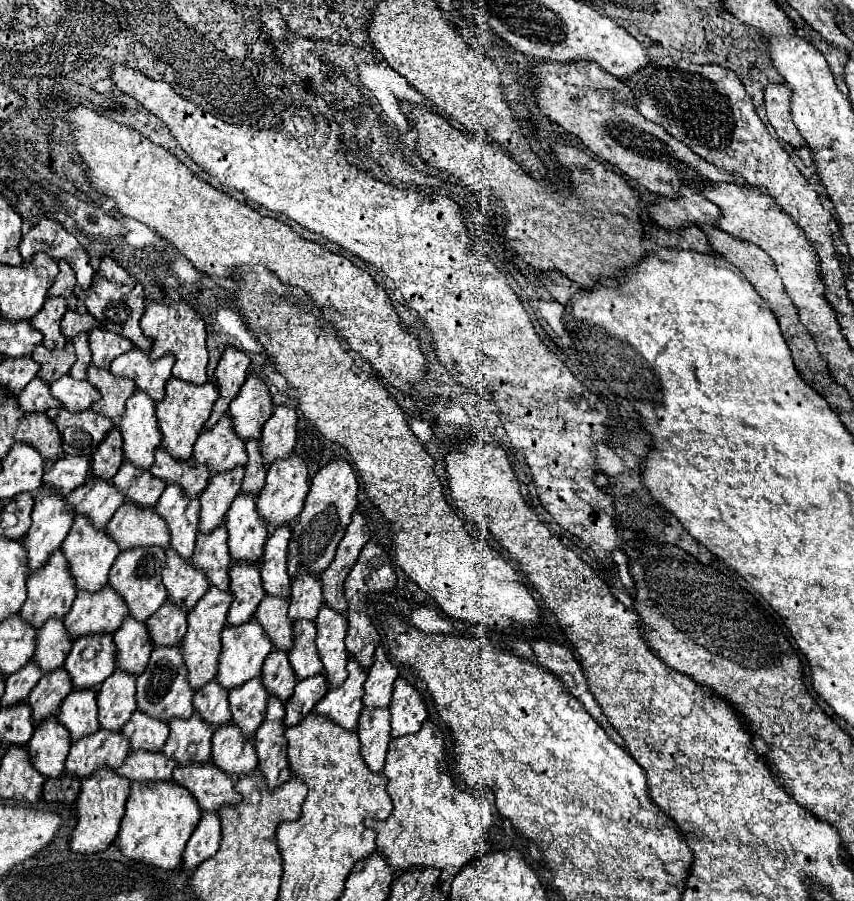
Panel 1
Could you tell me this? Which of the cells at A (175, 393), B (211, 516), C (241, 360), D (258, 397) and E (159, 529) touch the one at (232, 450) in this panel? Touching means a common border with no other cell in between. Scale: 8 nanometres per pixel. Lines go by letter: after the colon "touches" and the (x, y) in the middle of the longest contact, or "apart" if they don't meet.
A: touches (194, 444)
B: touches (226, 472)
C: touches (216, 423)
D: touches (233, 430)
E: apart

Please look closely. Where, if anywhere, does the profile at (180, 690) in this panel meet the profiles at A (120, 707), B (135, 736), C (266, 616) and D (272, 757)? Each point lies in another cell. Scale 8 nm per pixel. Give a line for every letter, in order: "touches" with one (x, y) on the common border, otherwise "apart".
A: touches (135, 693)
B: touches (151, 716)
C: apart
D: apart

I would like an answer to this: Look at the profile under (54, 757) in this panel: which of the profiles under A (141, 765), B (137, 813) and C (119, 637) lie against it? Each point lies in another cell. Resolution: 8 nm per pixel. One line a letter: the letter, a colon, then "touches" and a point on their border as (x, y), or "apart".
A: apart
B: apart
C: apart

